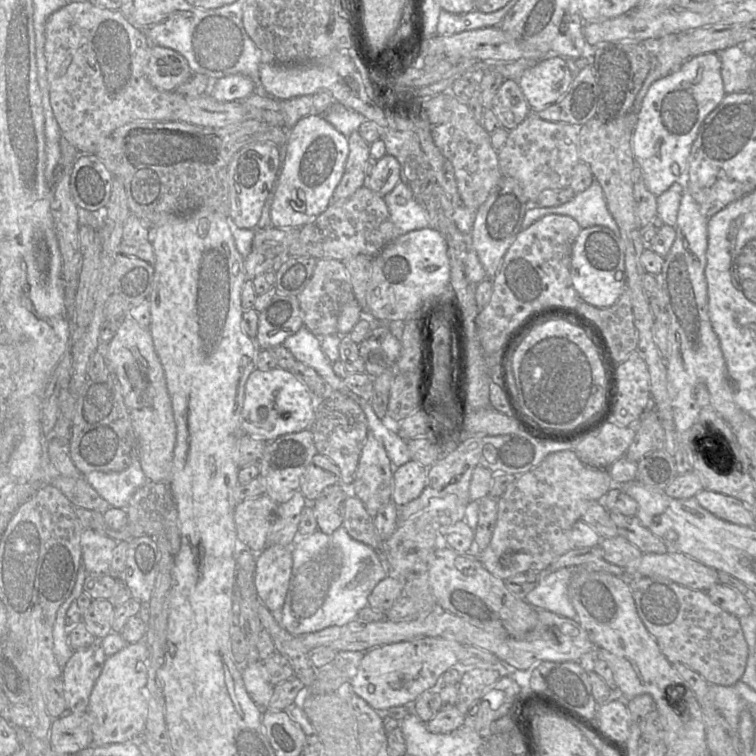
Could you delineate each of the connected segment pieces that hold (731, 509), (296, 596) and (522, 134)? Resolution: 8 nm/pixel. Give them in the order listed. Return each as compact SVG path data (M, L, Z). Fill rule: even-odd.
M702 489L694 498L719 519L741 526L754 526L755 512L734 497Z
M343 526L331 535L317 529L308 536L298 536L291 551L293 568L280 626L295 637L356 619L359 611L368 606L368 597L376 585L388 576L378 553L353 539Z
M535 113L508 132L505 144L497 152L502 176L517 180L524 197L534 204L544 190L568 187L578 157L578 126L542 120Z

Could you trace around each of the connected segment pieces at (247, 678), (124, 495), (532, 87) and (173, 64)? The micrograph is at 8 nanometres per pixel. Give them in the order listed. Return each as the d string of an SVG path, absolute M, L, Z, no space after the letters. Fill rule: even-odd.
M262 661L248 664L241 676L249 697L260 709L267 709L273 694L273 687L268 681L268 675Z
M139 460L120 472L92 471L84 477L110 507L118 509L126 509L136 490L148 481Z
M548 55L517 78L531 111L540 111L556 103L568 91L572 75L564 59Z
M151 45L146 75L153 86L172 91L192 74L187 60L181 54L170 48Z

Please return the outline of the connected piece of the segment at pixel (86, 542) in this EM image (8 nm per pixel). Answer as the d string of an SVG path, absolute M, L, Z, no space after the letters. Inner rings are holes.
M84 529L81 534L81 564L88 574L106 574L110 571L113 550L117 541L93 530Z

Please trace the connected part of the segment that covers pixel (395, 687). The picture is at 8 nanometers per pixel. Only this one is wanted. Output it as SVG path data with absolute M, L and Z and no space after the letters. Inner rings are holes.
M422 637L376 647L364 653L357 673L349 683L353 692L379 713L396 706L411 706L423 692L439 687L441 676L457 664L457 657L463 646L441 637Z

